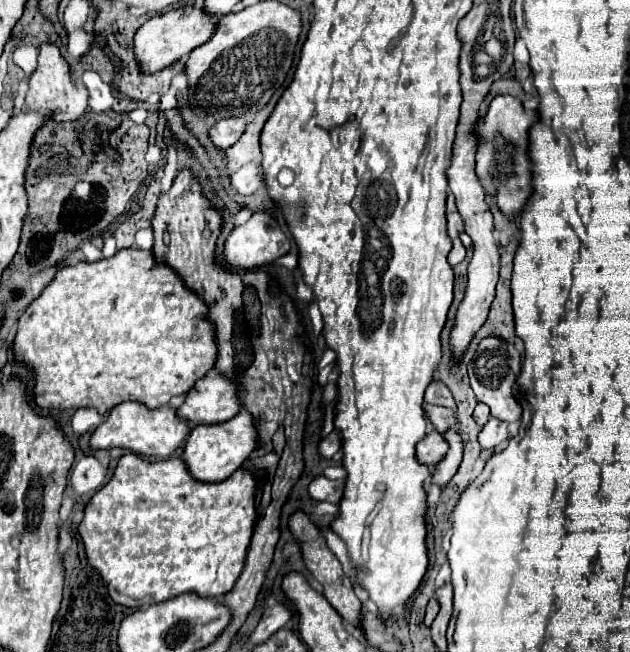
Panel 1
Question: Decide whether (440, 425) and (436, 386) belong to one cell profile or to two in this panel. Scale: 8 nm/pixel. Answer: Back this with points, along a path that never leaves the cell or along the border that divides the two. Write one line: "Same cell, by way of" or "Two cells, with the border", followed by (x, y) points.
Two cells, with the border (424, 403), (429, 403), (429, 405), (443, 406), (449, 409), (456, 410)

